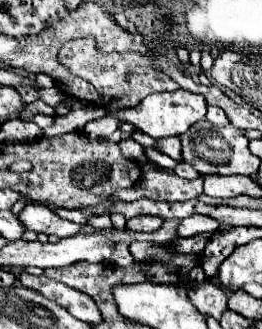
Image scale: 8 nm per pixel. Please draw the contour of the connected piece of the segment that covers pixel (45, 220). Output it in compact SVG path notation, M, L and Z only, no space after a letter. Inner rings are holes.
M26 204L24 210L18 214L18 218L28 230L44 232L48 236L56 234L58 238L68 238L68 236L84 232L84 224L64 220L54 210L42 204Z

